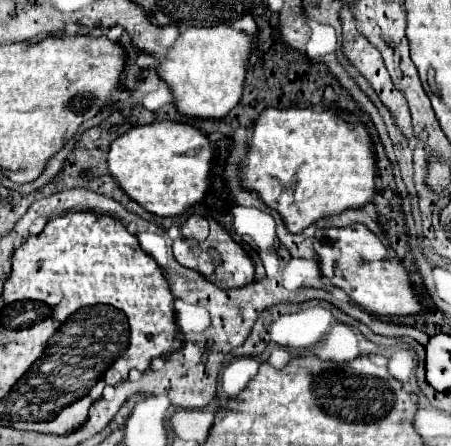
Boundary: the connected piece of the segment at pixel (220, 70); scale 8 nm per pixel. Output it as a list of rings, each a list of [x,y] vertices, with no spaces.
[[[225,25],[189,27],[169,49],[167,59],[157,67],[157,71],[159,77],[171,87],[175,105],[183,115],[223,119],[241,99],[253,51],[257,51],[255,35],[227,29]]]

